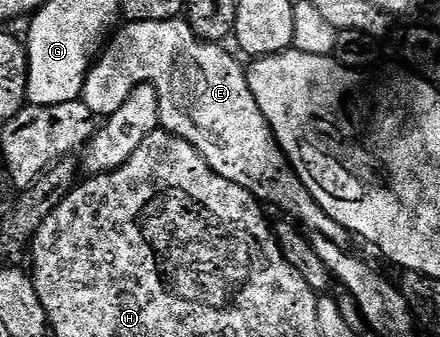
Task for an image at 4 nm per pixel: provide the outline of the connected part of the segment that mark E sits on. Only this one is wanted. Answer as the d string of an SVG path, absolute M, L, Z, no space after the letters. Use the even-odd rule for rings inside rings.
M184 18L162 22L133 20L123 26L124 29L121 27L107 41L106 47L88 71L82 99L93 116L97 118L111 116L126 102L137 84L152 84L158 94L159 127L165 132L190 142L190 146L194 146L194 150L202 154L204 161L219 176L242 186L265 205L273 204L274 207L289 212L294 219L301 220L296 222L303 225L309 233L324 236L338 245L343 245L344 239L349 239L350 233L338 222L334 222L334 218L324 213L322 206L318 206L316 199L308 193L306 186L298 178L298 174L288 161L288 156L280 149L280 143L276 141L276 136L266 122L258 102L254 102L254 94L248 85L245 65L243 63L240 65L224 49L223 43L200 39Z

